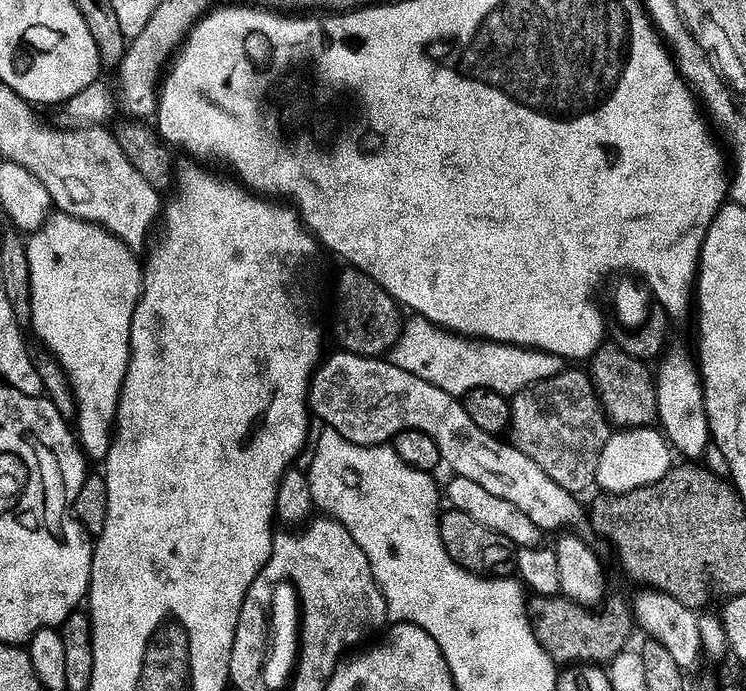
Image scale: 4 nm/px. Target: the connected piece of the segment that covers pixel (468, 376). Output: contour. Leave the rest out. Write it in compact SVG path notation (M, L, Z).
M413 315L411 319L405 323L400 341L390 353L392 364L457 398L479 388L489 388L512 398L517 392L526 392L530 386L554 378L566 368L565 361L548 352L461 336L430 323L425 316Z

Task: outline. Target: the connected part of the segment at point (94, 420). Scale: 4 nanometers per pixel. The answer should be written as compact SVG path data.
M49 216L44 227L31 233L26 243L32 283L31 327L40 335L39 343L53 353L69 376L77 402L74 428L85 457L92 462L103 462L112 449L116 411L132 357L132 319L142 295L144 268L141 261L140 264L136 261L137 253L114 234L73 216Z

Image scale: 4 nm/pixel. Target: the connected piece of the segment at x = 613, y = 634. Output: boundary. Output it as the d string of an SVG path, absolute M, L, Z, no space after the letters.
M548 598L540 613L535 613L534 627L540 644L560 666L611 664L618 654L629 647L628 639L634 632L634 612L620 600L609 599L599 610L589 610L567 598Z

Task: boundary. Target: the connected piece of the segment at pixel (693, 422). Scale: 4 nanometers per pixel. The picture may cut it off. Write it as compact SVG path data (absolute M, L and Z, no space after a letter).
M669 351L659 365L656 385L656 416L659 427L669 444L678 446L678 452L688 462L701 459L712 444L712 431L708 425L706 402L704 401L704 383L700 381L700 370L695 359L684 352Z

